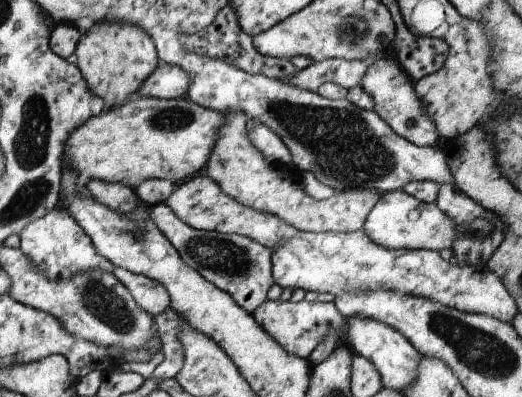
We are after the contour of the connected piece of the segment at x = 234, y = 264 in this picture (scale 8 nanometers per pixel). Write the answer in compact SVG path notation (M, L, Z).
M165 203L150 207L150 217L179 252L183 262L193 267L217 288L228 292L247 312L253 312L267 299L267 291L275 283L271 250L245 235L202 231L189 226Z

